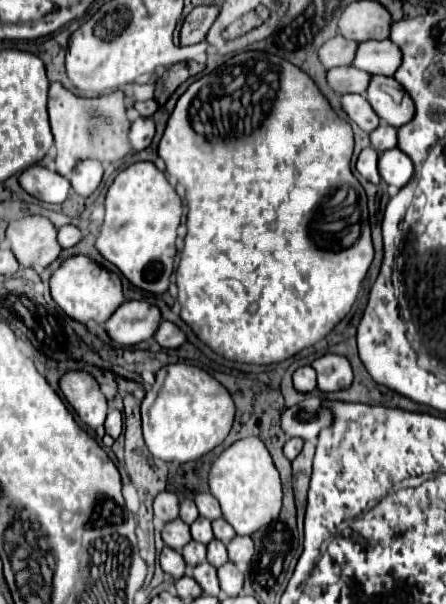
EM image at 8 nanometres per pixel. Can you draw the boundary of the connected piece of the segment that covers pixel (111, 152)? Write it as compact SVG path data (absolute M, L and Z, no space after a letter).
M53 82L49 88L49 122L57 148L55 166L57 172L65 178L69 178L71 170L81 160L93 158L99 162L115 162L131 152L131 144L127 138L131 122L125 114L121 90L97 98L83 98L63 88L61 82Z

